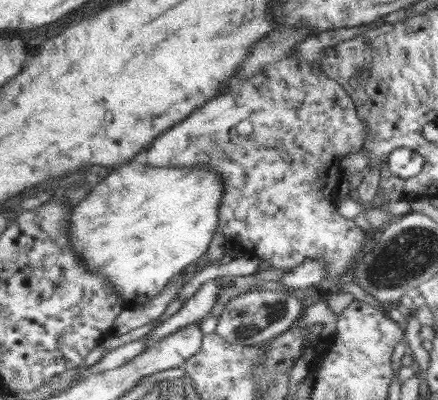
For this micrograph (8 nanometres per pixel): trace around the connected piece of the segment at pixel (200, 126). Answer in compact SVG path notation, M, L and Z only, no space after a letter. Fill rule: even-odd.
M291 49L286 58L264 67L245 81L236 81L234 84L231 84L230 88L227 88L222 94L211 98L204 106L194 111L181 123L174 125L172 129L168 129L157 136L156 141L150 145L145 155L147 155L147 165L150 167L199 168L199 166L207 166L207 164L213 166L213 171L217 171L217 174L225 180L223 181L223 184L225 184L225 195L223 195L223 201L219 205L217 233L220 233L225 238L225 242L229 241L232 244L239 244L242 255L259 257L261 262L271 263L277 269L291 270L297 267L297 265L301 265L307 258L323 258L326 261L324 264L328 271L324 279L327 279L327 281L335 279L336 283L338 283L341 281L339 279L356 264L356 261L359 259L357 255L361 252L365 253L370 248L375 237L375 235L363 231L353 220L342 217L336 212L337 196L334 188L335 179L342 174L342 169L340 168L341 160L343 160L346 154L361 151L367 135L368 127L364 119L358 114L358 105L353 101L350 93L342 85L339 85L338 81L324 74L319 61L302 62L293 55L293 49ZM245 119L251 121L253 131L248 135L238 134L235 127L239 125L240 121L245 121Z

